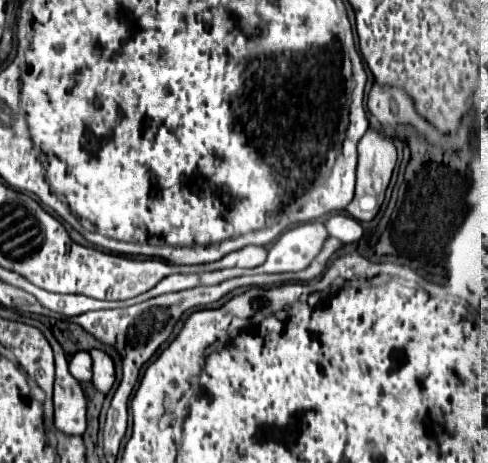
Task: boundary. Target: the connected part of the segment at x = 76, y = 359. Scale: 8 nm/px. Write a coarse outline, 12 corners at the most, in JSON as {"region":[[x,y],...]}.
{"region":[[73,355],[69,371],[79,381],[91,381],[91,355]]}

